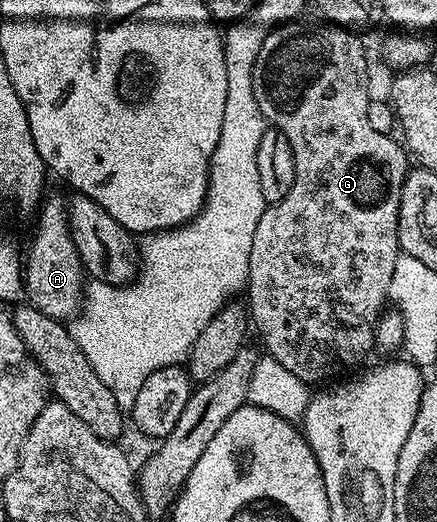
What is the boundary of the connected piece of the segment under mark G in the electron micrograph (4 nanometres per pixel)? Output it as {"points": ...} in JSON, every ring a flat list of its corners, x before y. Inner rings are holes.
{"points":[[289,22,281,24,265,35,262,46,258,50,258,58,254,66,254,98,258,98,258,110,262,110,265,121,278,129,290,142,290,150,296,163,294,186,286,198,276,204,265,207,262,218,258,222,258,230,254,230,254,246,250,250,250,266,248,267,247,311,251,323,260,331,260,340,264,343,264,352,281,363,291,374,303,380,308,386,315,380,324,380,343,368,352,368,376,343,376,323,385,311,392,291,394,278,394,262,400,255,398,242,398,210,404,179,410,171,410,156,402,147,399,139,378,134,370,126,370,117,366,114,370,93,368,93,368,56,364,53,364,44,355,31,340,28,336,24,300,24]]}

